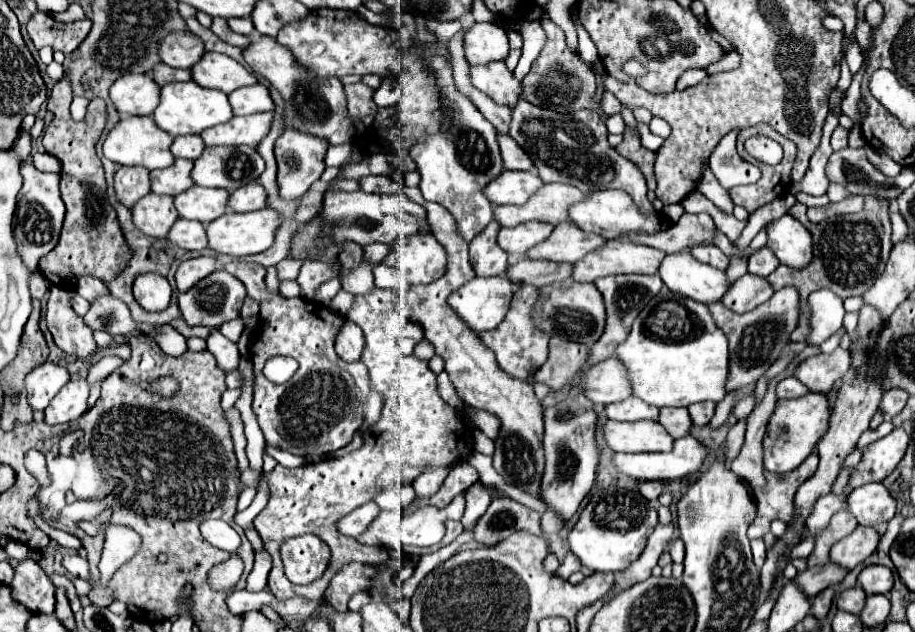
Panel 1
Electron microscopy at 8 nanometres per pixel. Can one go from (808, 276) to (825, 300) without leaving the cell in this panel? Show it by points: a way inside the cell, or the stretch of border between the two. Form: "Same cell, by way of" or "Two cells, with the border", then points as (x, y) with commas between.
Two cells, with the border (805, 342), (805, 337), (809, 335), (809, 303), (807, 303), (809, 295), (819, 289), (828, 289), (844, 300)

